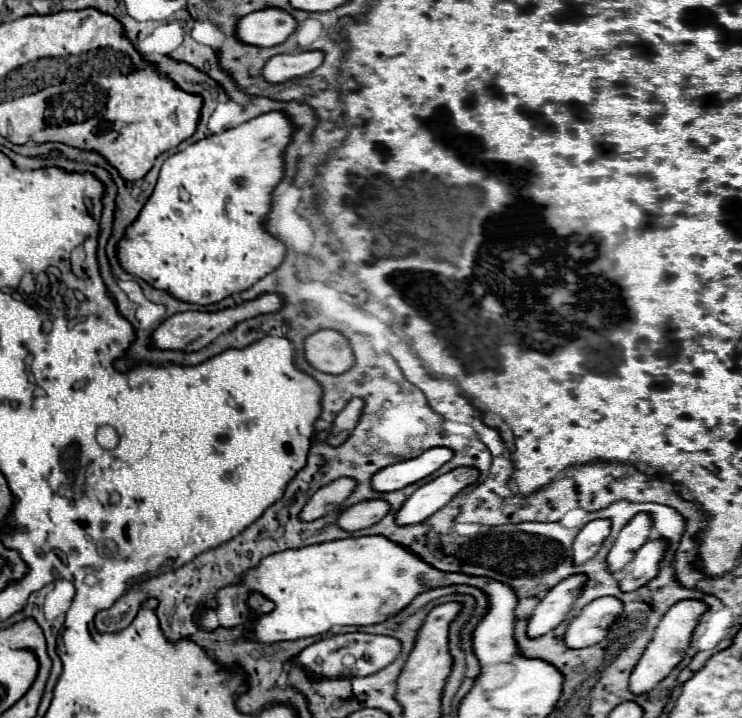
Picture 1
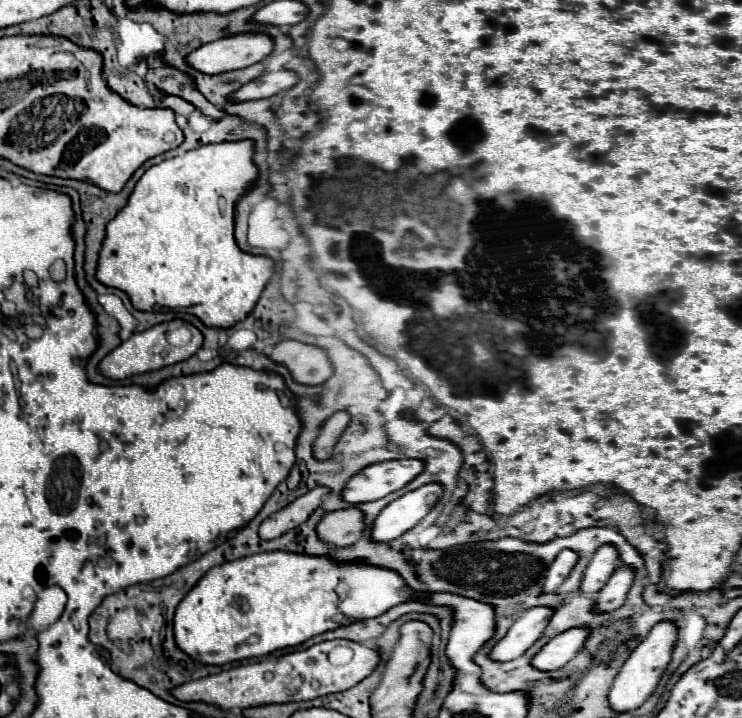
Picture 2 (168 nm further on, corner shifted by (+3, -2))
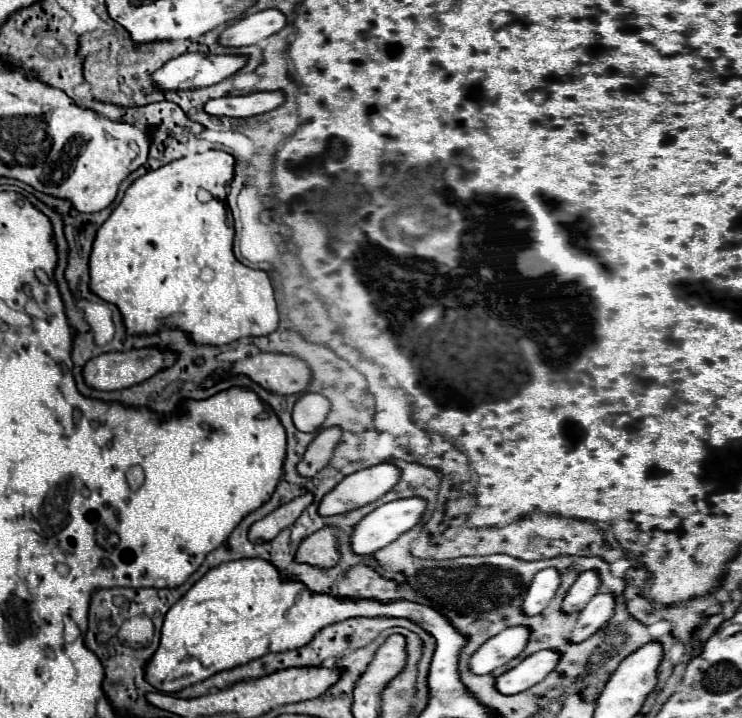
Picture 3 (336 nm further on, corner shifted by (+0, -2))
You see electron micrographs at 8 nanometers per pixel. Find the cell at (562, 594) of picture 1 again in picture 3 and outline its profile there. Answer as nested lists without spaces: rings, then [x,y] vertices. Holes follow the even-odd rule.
[[[515,625],[497,633],[475,651],[475,655],[471,657],[471,671],[483,675],[501,665],[507,665],[525,649],[525,645],[529,643],[529,635],[531,629],[527,625]]]

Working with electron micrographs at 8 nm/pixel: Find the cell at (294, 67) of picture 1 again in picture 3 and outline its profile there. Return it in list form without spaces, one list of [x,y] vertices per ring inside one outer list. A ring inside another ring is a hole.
[[[253,91],[249,95],[225,95],[207,101],[205,111],[209,115],[227,117],[253,117],[277,109],[285,103],[285,91]]]

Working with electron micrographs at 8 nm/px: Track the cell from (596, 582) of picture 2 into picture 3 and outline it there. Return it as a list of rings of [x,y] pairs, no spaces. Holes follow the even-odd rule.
[[[589,569],[589,571],[583,571],[577,581],[571,585],[565,601],[563,601],[563,611],[567,613],[575,613],[575,611],[581,611],[593,595],[597,595],[601,587],[601,577],[595,569]]]

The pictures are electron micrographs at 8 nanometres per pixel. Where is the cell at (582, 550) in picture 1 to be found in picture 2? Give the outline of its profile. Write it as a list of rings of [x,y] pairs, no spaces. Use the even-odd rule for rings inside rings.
[[[568,549],[562,551],[562,553],[552,561],[552,565],[548,567],[546,577],[544,577],[542,591],[544,591],[544,593],[556,591],[556,589],[564,583],[564,579],[568,577],[568,573],[572,571],[572,567],[574,567],[576,561],[578,561],[578,555],[576,555],[574,551],[568,551]]]

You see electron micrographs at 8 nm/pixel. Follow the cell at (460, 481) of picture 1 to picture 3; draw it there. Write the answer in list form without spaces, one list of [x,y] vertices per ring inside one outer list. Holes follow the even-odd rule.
[[[409,497],[385,503],[363,517],[353,531],[351,547],[359,555],[373,555],[381,547],[393,543],[405,531],[413,529],[427,507],[423,497]]]

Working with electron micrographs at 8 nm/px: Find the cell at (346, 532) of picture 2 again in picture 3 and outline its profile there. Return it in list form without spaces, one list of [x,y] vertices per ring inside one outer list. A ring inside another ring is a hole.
[[[323,527],[309,535],[297,551],[297,561],[317,565],[317,567],[333,567],[341,557],[337,527]]]

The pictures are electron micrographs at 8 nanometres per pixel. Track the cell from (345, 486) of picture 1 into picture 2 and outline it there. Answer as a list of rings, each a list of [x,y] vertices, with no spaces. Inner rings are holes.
[[[314,487],[312,491],[308,491],[306,495],[302,495],[300,499],[292,501],[288,507],[276,511],[274,515],[270,515],[258,529],[258,535],[262,539],[276,539],[282,533],[298,527],[300,523],[304,523],[310,513],[320,505],[320,499],[328,493],[326,487]]]

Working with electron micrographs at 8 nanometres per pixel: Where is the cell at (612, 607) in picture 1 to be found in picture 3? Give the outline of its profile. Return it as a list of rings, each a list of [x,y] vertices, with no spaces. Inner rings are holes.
[[[553,649],[537,651],[537,653],[529,655],[527,659],[523,659],[517,667],[507,671],[505,675],[501,675],[497,679],[497,687],[505,695],[525,691],[525,689],[533,687],[535,683],[543,681],[557,667],[559,661],[561,661],[559,651],[553,651]]]

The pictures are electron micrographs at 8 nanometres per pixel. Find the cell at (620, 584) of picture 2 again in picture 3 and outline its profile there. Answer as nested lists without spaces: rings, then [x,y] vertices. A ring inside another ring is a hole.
[[[597,593],[585,605],[585,609],[579,613],[579,621],[571,633],[571,639],[575,639],[575,641],[587,639],[595,631],[599,631],[603,627],[603,623],[607,623],[607,619],[613,617],[613,613],[615,613],[613,593]]]

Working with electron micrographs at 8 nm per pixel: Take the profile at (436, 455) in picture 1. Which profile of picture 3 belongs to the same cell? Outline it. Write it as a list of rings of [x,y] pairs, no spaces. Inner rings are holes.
[[[379,463],[347,475],[319,503],[321,515],[339,515],[377,501],[401,479],[401,469],[393,463]]]

